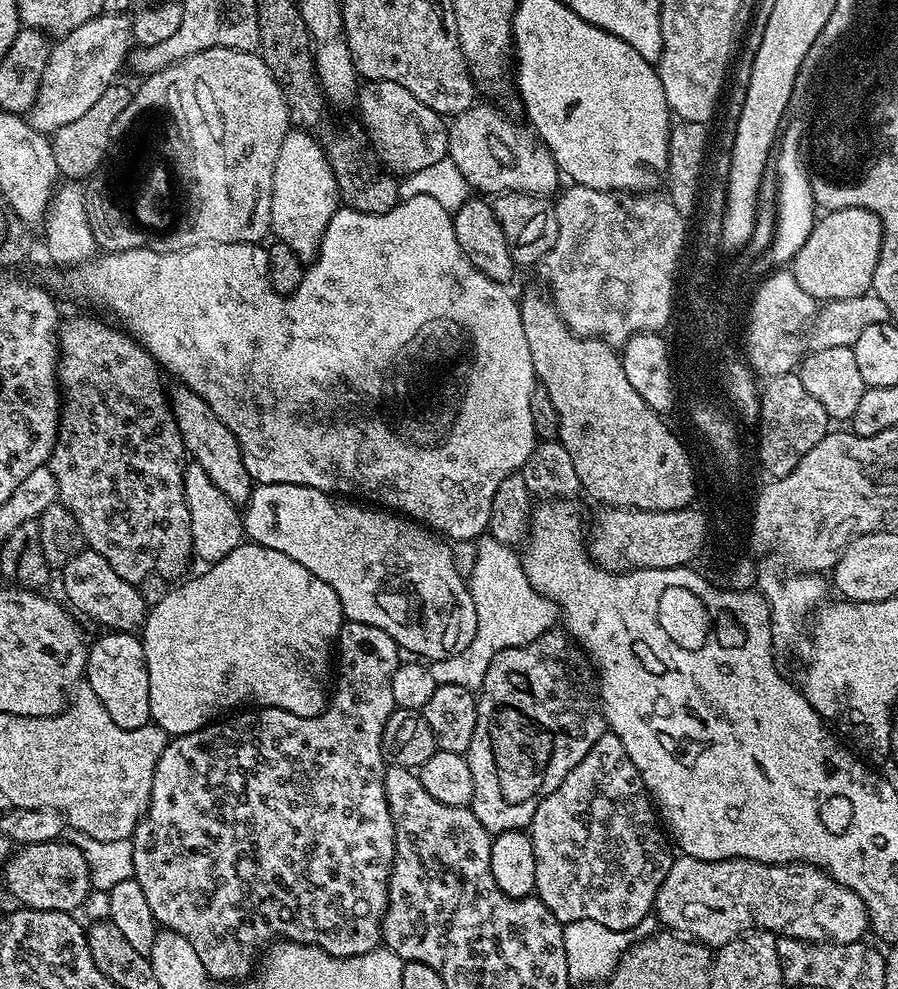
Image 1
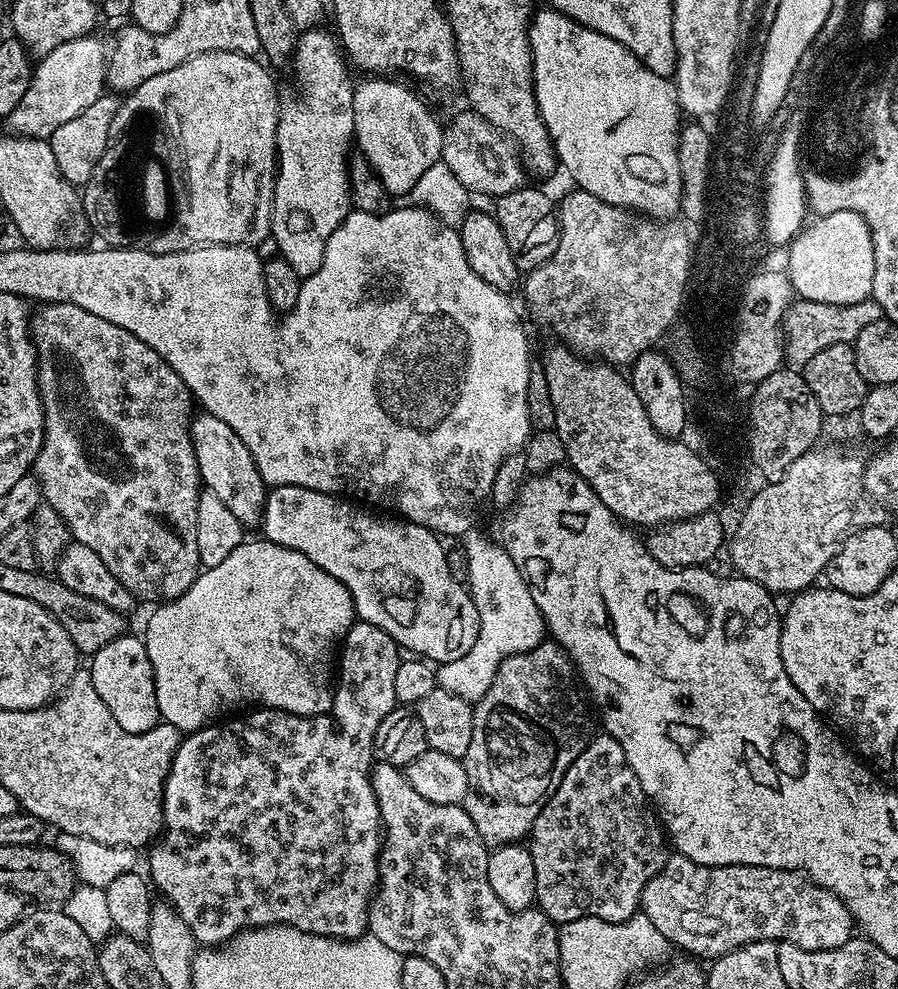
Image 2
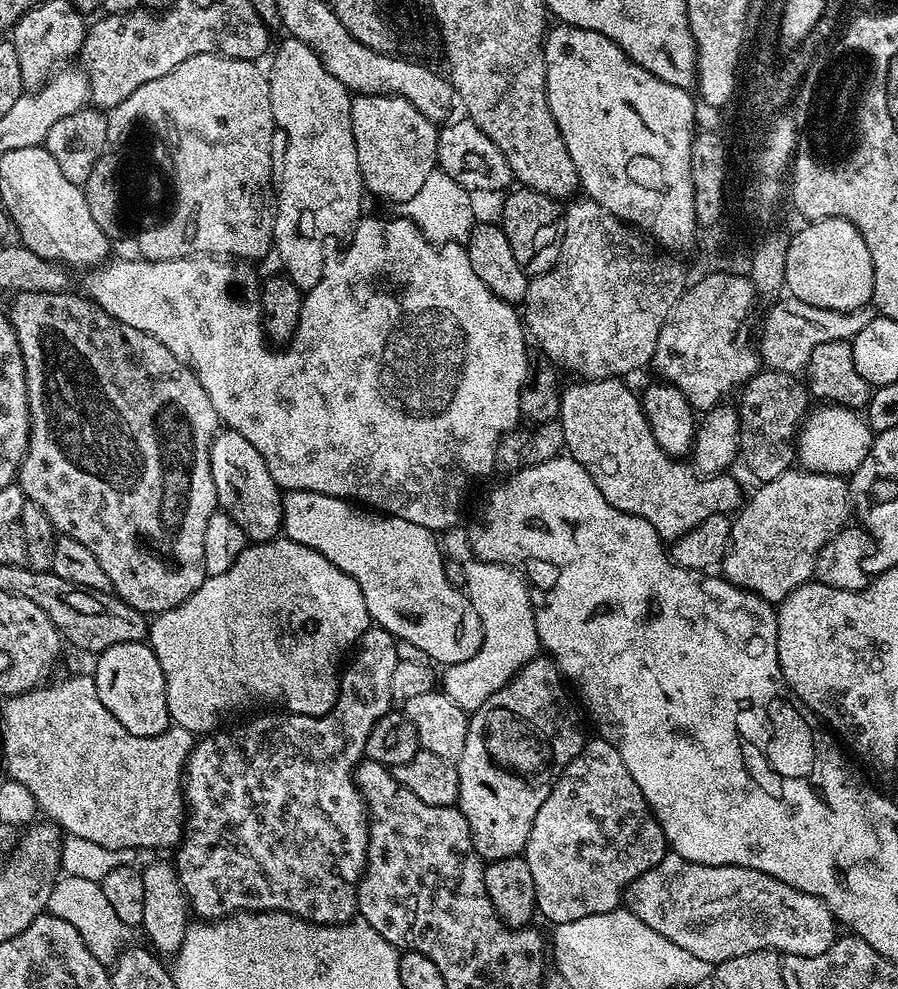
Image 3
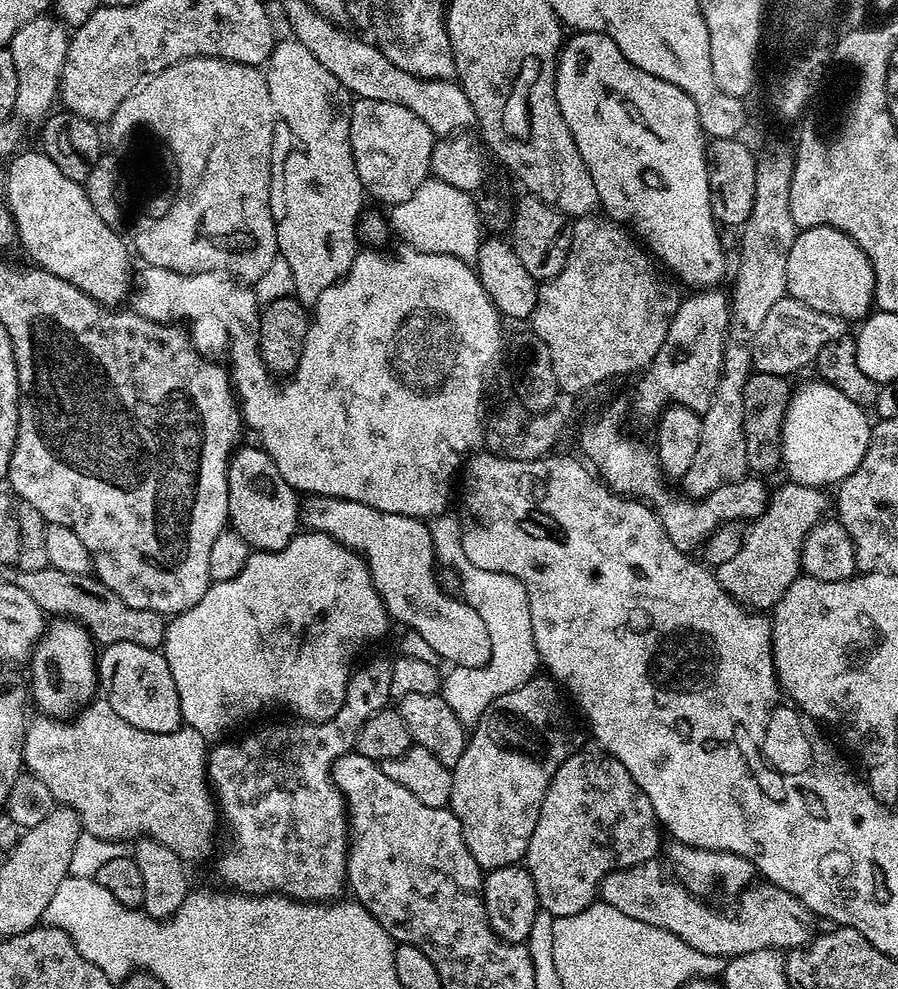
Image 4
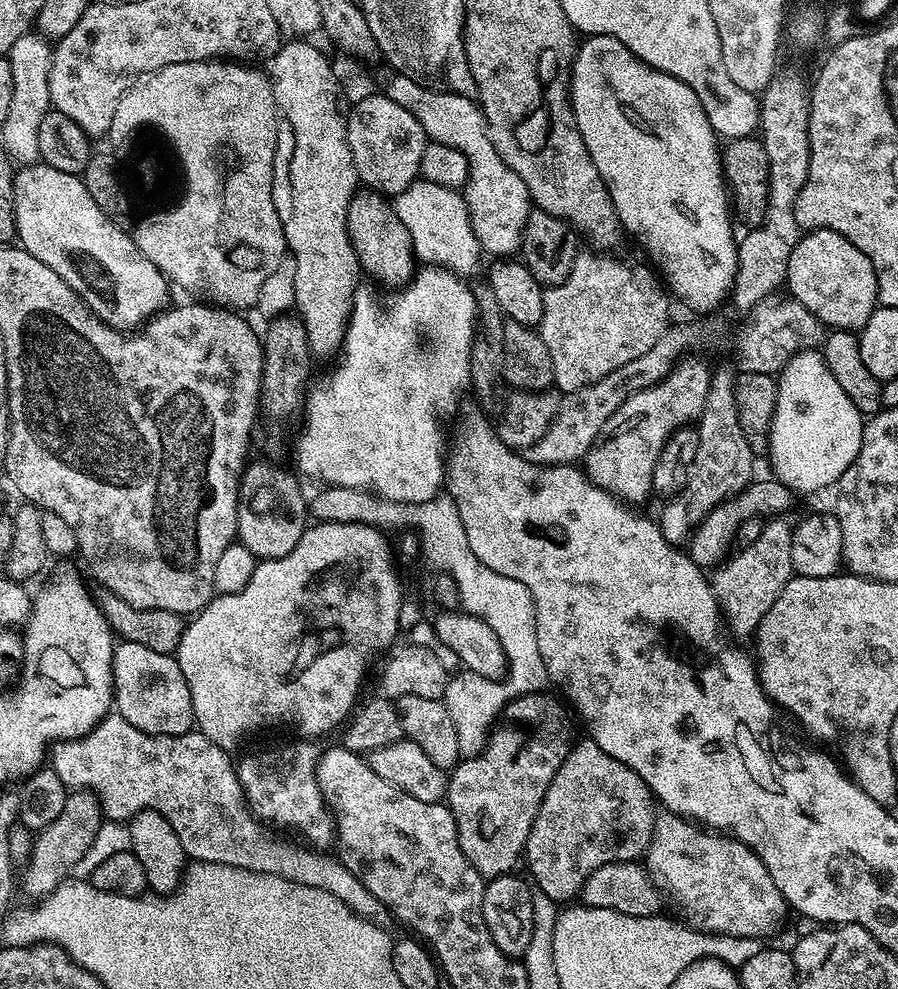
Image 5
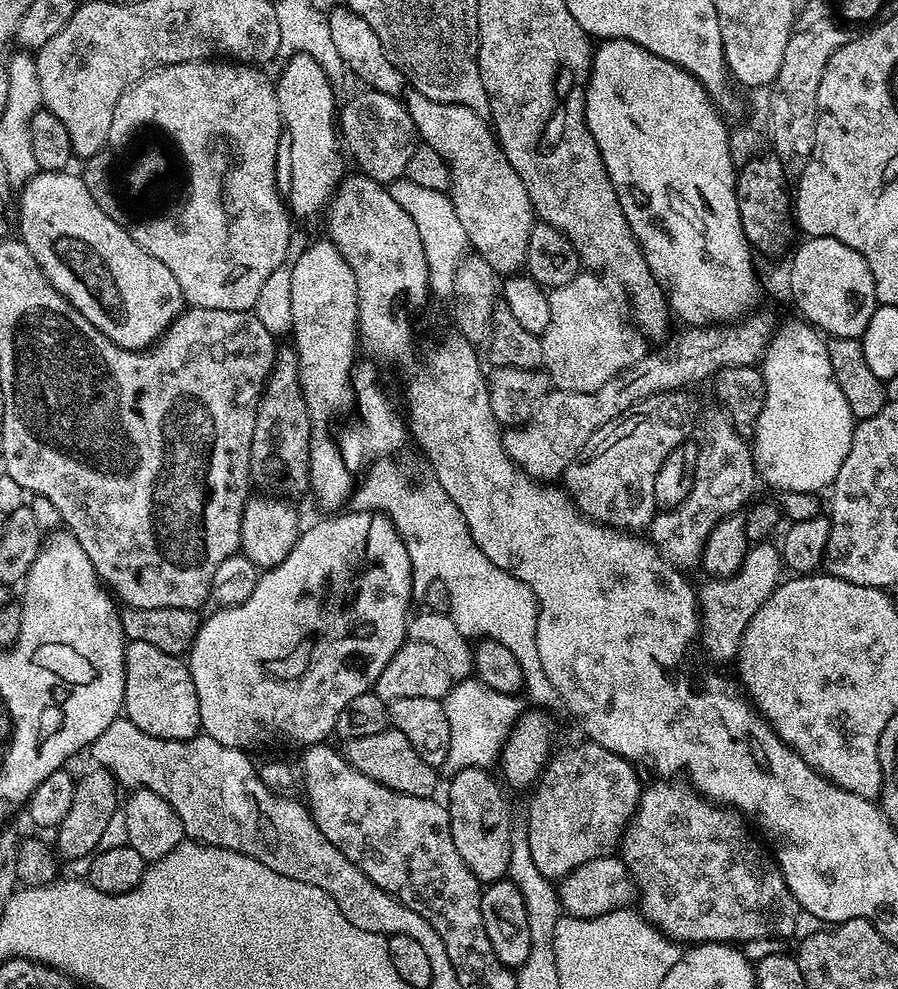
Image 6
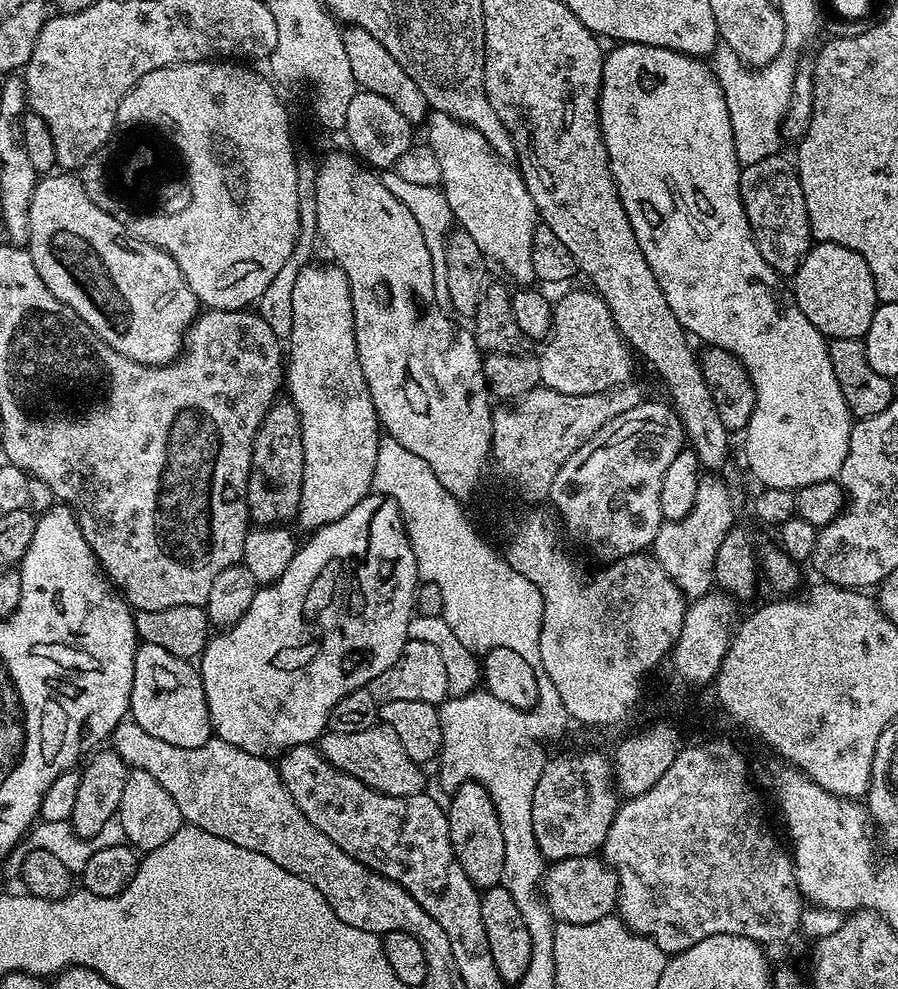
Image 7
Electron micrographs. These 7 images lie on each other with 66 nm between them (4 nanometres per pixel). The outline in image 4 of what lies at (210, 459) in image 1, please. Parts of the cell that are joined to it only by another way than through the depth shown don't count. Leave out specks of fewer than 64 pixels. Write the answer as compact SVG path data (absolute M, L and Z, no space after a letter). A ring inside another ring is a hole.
M259 446L253 448L237 447L232 453L232 459L228 462L228 522L231 531L239 534L248 543L249 549L257 552L277 552L296 537L298 529L301 527L300 506L301 497L296 489L292 488L278 474L278 466L266 454L264 449Z

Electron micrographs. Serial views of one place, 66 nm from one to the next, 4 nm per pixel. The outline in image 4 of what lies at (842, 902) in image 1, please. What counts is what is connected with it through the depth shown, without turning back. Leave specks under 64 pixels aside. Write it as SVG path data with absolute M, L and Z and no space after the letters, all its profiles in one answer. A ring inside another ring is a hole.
M659 859L648 860L645 864L606 874L600 884L599 899L614 906L614 910L622 910L622 914L630 918L638 918L638 922L650 922L650 926L658 926L658 930L678 934L682 942L711 956L731 958L750 954L750 950L767 948L791 950L803 948L813 939L812 927L818 924L817 917L806 905L798 902L794 894L786 894L786 890L778 886L757 883L739 897L736 912L719 912L708 905L707 899L694 895L660 863Z

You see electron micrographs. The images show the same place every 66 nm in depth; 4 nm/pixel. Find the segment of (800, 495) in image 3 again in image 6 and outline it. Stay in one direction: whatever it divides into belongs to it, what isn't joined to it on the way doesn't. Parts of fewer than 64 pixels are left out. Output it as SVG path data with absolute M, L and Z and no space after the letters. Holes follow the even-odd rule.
M772 542L753 543L748 553L743 553L735 572L730 576L719 578L708 578L704 585L698 588L698 611L700 613L700 635L698 637L699 647L704 647L704 652L712 660L735 661L736 653L740 650L742 634L746 634L746 626L750 624L750 618L758 614L758 606L766 602L772 596L776 585L781 583L782 575L782 552L770 544Z

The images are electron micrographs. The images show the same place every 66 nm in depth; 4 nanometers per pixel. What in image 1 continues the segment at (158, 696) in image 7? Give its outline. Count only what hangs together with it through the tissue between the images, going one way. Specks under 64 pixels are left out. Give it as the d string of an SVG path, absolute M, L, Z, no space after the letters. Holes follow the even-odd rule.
M108 630L105 636L91 641L88 648L86 665L86 683L94 694L98 694L98 702L106 706L106 714L114 718L118 726L126 730L141 728L152 719L150 714L150 674L146 670L146 654L139 635L131 632Z

